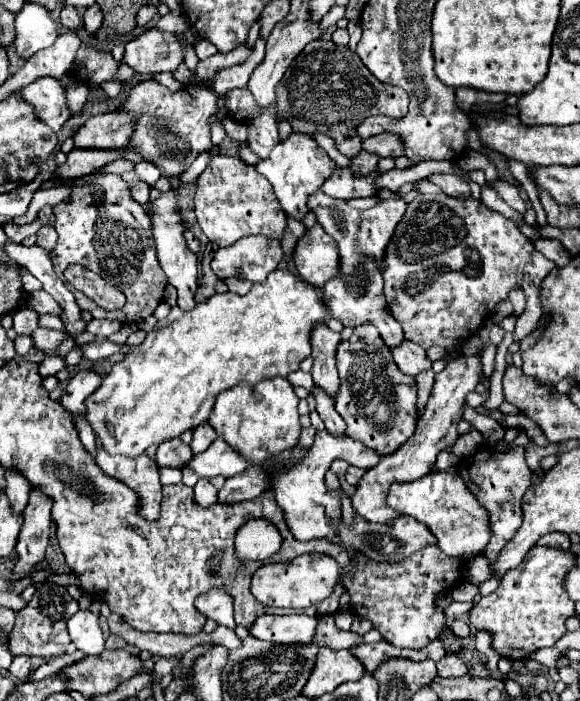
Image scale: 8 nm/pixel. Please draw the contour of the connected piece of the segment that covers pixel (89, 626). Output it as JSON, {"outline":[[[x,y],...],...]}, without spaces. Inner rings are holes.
{"outline":[[[78,610],[68,620],[68,634],[78,650],[84,654],[100,654],[104,652],[104,634],[98,624],[98,616],[90,610]]]}

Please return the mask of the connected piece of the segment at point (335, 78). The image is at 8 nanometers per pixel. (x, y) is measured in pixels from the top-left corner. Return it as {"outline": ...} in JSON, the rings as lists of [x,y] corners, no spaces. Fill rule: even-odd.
{"outline":[[[312,40],[292,62],[286,76],[276,86],[276,110],[278,120],[288,120],[294,132],[324,132],[334,138],[336,148],[352,158],[362,148],[360,136],[356,136],[358,124],[372,114],[386,114],[390,118],[400,118],[408,112],[408,94],[390,84],[382,84],[372,72],[362,64],[360,56],[348,46],[338,46],[334,42]]]}

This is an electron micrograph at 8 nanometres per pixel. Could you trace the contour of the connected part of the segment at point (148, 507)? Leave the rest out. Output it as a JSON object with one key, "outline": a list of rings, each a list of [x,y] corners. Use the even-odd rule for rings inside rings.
{"outline":[[[96,438],[96,464],[104,474],[124,482],[140,496],[140,514],[146,520],[158,520],[160,500],[162,500],[162,484],[158,476],[156,462],[148,456],[136,456],[136,460],[128,456],[110,456],[100,448],[100,440]]]}

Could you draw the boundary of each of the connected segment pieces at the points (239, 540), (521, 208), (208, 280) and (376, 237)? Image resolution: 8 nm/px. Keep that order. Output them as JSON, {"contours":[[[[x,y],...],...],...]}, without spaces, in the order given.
{"contours":[[[[250,520],[236,534],[236,554],[240,560],[264,560],[278,552],[280,532],[268,520]]],[[[496,182],[494,184],[494,188],[498,190],[498,194],[500,194],[500,198],[508,204],[508,206],[512,206],[516,212],[520,212],[520,214],[524,214],[526,212],[526,202],[522,200],[522,196],[518,194],[518,190],[512,186],[512,184],[508,184],[508,182]]],[[[208,244],[206,250],[204,250],[204,258],[202,258],[202,280],[200,280],[200,286],[196,290],[196,302],[204,302],[208,300],[210,296],[214,296],[216,292],[228,292],[226,284],[212,272],[210,268],[210,260],[212,260],[212,254],[218,250],[216,244]]],[[[394,194],[390,200],[380,202],[378,206],[360,212],[362,224],[358,232],[358,248],[370,256],[374,256],[376,264],[382,270],[384,248],[394,234],[396,224],[402,220],[406,204],[400,194]]]]}

